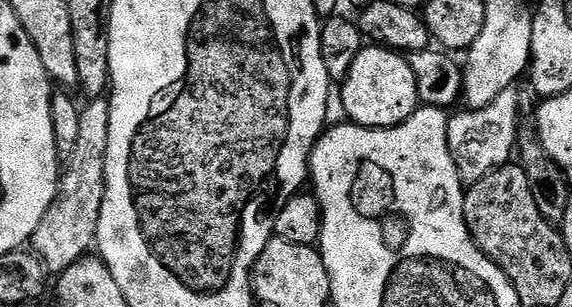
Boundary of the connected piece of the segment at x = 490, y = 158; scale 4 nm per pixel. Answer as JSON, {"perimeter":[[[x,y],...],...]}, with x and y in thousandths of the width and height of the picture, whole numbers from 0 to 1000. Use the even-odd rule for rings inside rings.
{"perimeter":[[[902,283],[879,290],[869,313],[867,326],[848,352],[830,358],[806,358],[806,368],[795,368],[781,397],[781,453],[785,456],[787,502],[792,508],[794,531],[801,541],[801,560],[808,573],[811,603],[823,603],[841,586],[855,557],[865,554],[872,541],[885,537],[902,492],[906,440],[911,427],[907,404],[907,339],[911,332]]]}

